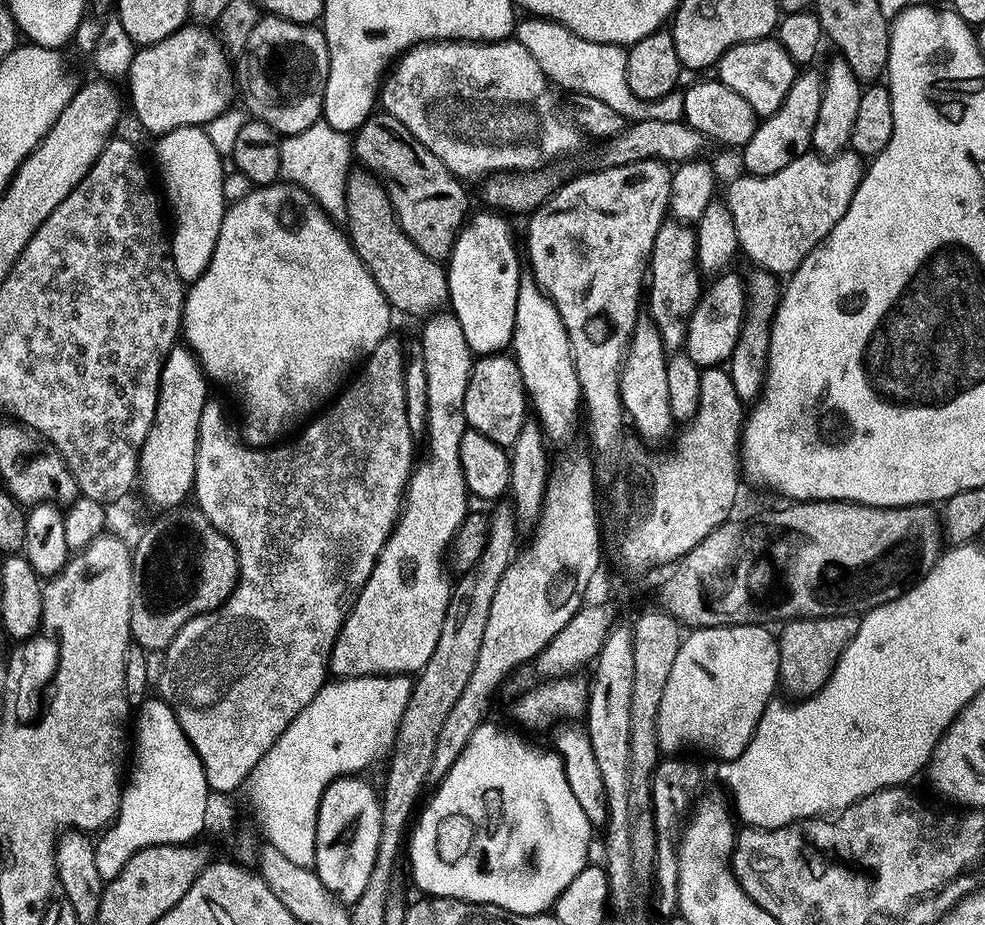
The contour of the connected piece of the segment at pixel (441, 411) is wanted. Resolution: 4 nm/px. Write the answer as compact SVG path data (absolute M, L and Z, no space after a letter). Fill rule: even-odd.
M440 310L435 314L429 315L427 319L423 321L423 324L424 329L420 332L420 349L418 349L418 355L426 366L426 406L428 407L428 431L426 433L426 441L428 440L428 457L426 457L421 464L419 461L419 463L415 465L412 475L409 476L408 485L405 488L404 503L401 505L400 517L395 527L392 529L391 535L388 536L388 540L379 552L379 557L376 559L374 570L371 571L370 578L367 579L362 590L354 599L352 607L349 608L347 617L339 630L338 638L335 639L329 660L329 673L339 679L419 673L425 664L427 664L428 660L430 660L430 656L432 656L438 644L438 638L440 638L445 615L447 613L447 606L449 605L452 582L451 579L448 580L446 576L446 574L448 575L446 569L447 548L449 544L451 544L453 537L456 536L457 530L460 528L470 510L470 505L468 505L470 493L465 486L465 476L462 474L462 466L458 458L458 442L462 442L462 434L465 428L468 427L466 414L464 413L464 403L466 402L466 382L470 382L470 370L472 369L474 353L471 346L466 342L466 334L462 334L462 326L458 322L458 318L453 316L451 311Z

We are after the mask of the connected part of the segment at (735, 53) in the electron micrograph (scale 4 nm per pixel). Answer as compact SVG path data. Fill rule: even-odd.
M776 38L746 41L745 44L726 49L718 61L719 68L718 78L721 82L730 86L730 90L734 90L742 98L746 98L746 102L750 102L760 118L777 112L798 75L797 64L790 58L790 54L786 54Z

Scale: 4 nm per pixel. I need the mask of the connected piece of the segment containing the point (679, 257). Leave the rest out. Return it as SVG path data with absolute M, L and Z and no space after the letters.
M672 218L665 219L654 238L647 275L647 315L655 324L665 349L683 349L688 338L688 319L694 314L702 291L702 273L696 257L695 227Z

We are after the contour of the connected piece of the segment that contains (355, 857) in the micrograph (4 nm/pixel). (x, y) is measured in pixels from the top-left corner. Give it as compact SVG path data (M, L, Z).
M342 776L336 779L323 792L316 819L316 864L320 865L322 882L327 889L336 893L340 902L352 905L362 896L376 860L378 842L381 834L381 799L378 792L362 776Z

